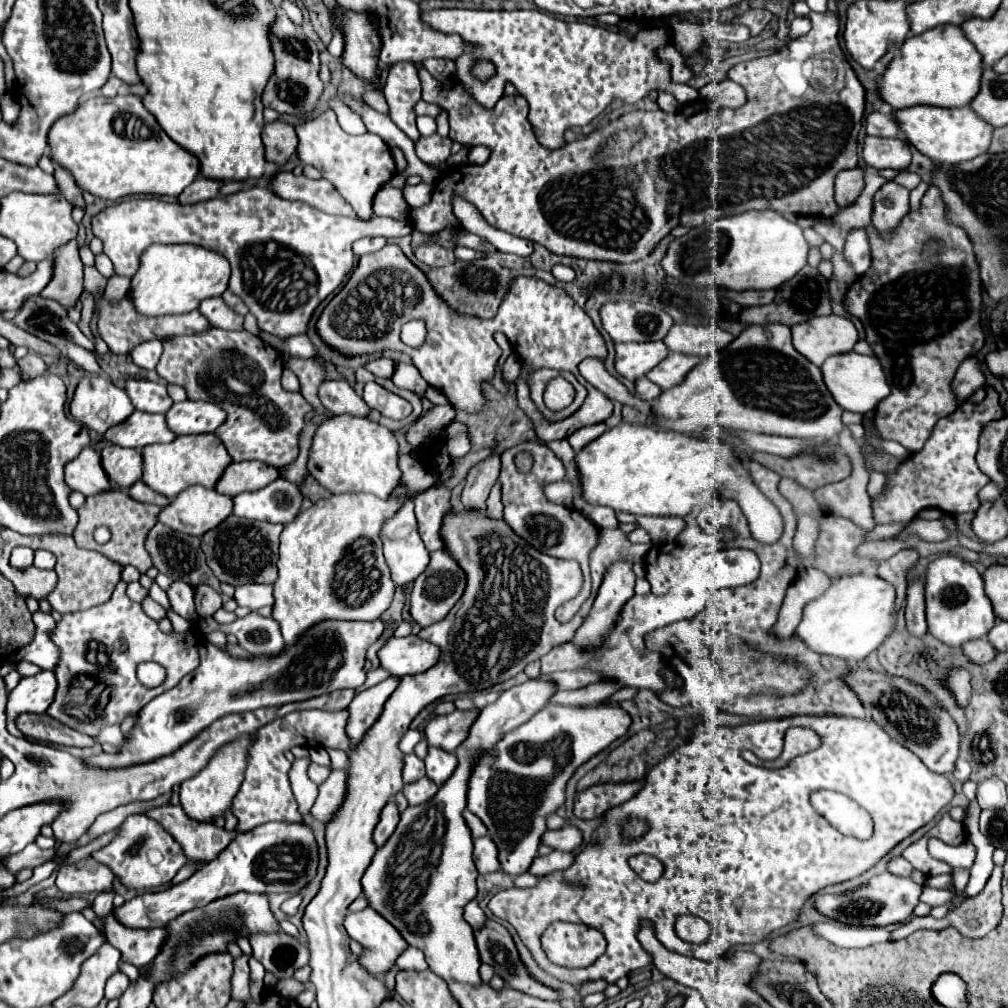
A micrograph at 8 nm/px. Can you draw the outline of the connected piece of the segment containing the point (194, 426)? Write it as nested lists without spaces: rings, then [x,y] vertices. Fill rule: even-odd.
[[[183,400],[175,402],[165,414],[167,426],[175,434],[203,434],[215,432],[227,414],[211,402],[201,400]]]

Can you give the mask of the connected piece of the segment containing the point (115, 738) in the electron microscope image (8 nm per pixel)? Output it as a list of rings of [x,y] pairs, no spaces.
[[[113,724],[113,726],[103,726],[101,728],[101,732],[99,732],[99,736],[95,738],[99,744],[103,744],[103,742],[109,742],[109,744],[113,744],[113,746],[119,746],[121,742],[123,742],[123,732],[121,732],[121,726],[119,724]]]

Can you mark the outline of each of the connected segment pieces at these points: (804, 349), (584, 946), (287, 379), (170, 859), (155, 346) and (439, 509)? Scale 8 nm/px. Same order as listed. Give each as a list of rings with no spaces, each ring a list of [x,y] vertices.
[[[811,316],[801,324],[791,326],[793,346],[809,362],[821,366],[829,356],[853,350],[859,340],[857,328],[847,316]]]
[[[553,922],[541,936],[549,960],[567,968],[585,968],[605,952],[605,936],[573,922]]]
[[[289,368],[283,370],[283,378],[281,378],[281,382],[283,382],[283,388],[285,388],[285,390],[299,392],[299,380],[297,380],[297,376],[295,376]]]
[[[139,814],[127,816],[125,822],[117,828],[113,840],[107,846],[91,852],[91,858],[109,866],[113,874],[117,876],[119,884],[123,884],[125,888],[165,886],[171,882],[177,870],[185,864],[185,854],[180,844],[168,832],[165,832],[165,828],[157,821]]]
[[[147,340],[145,344],[139,344],[131,350],[133,362],[145,370],[153,370],[157,366],[157,360],[161,358],[163,342],[161,340]]]
[[[431,486],[427,492],[419,494],[415,500],[415,514],[419,522],[419,534],[429,552],[443,548],[439,538],[439,528],[443,516],[449,512],[451,492],[445,486]]]

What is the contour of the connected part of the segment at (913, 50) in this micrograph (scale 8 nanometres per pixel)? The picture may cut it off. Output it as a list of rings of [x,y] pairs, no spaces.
[[[937,26],[919,36],[907,38],[899,54],[889,62],[879,78],[879,94],[893,108],[909,108],[917,104],[959,108],[967,106],[979,92],[983,62],[973,44],[959,26]]]

